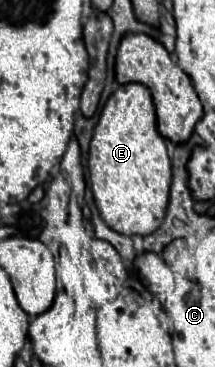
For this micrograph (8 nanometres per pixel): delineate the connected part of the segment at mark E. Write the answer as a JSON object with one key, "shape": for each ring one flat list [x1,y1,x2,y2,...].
{"shape":[[123,84,101,110,89,146,87,168,95,204,105,224,125,236,153,234,167,210,171,161,155,113,157,119,151,92,143,84]]}

